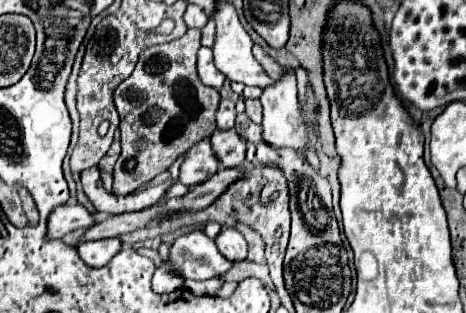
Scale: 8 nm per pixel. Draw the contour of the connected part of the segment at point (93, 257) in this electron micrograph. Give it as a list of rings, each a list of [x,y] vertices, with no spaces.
[[[120,237],[100,239],[100,241],[90,241],[90,243],[78,245],[78,253],[82,255],[82,261],[88,263],[90,267],[106,265],[116,253],[120,253],[120,249],[122,249]]]

